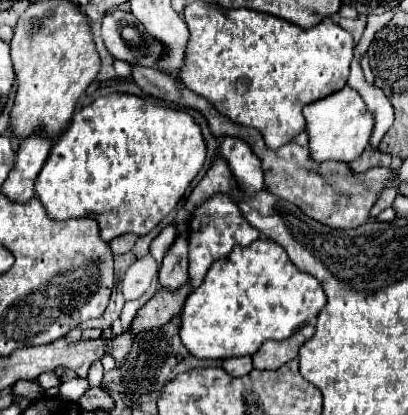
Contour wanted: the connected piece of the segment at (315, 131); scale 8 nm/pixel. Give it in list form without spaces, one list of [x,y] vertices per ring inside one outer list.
[[[344,86],[342,90],[316,100],[312,104],[304,106],[304,118],[306,118],[306,132],[308,132],[308,148],[310,158],[314,162],[326,162],[326,160],[338,160],[338,162],[352,162],[362,154],[370,140],[372,130],[372,116],[364,106],[364,100],[356,90],[350,86]]]

